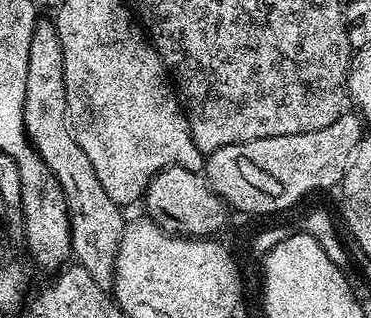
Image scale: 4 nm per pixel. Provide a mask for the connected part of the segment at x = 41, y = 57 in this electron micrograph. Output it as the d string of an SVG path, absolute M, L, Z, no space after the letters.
M38 18L35 33L31 33L31 54L27 60L27 101L23 109L23 121L25 131L29 134L29 140L33 142L33 147L39 153L39 157L43 157L47 169L51 169L51 173L55 173L65 194L69 210L71 245L73 246L72 258L80 267L87 269L87 273L91 273L91 277L95 277L95 281L99 281L101 287L108 288L113 282L117 250L127 226L127 219L121 216L122 208L119 204L111 201L111 197L107 197L103 185L99 185L99 176L95 173L95 168L91 166L91 160L87 158L87 153L83 153L79 141L75 141L73 127L69 124L67 85L63 77L63 45L59 41L57 24L52 18Z

